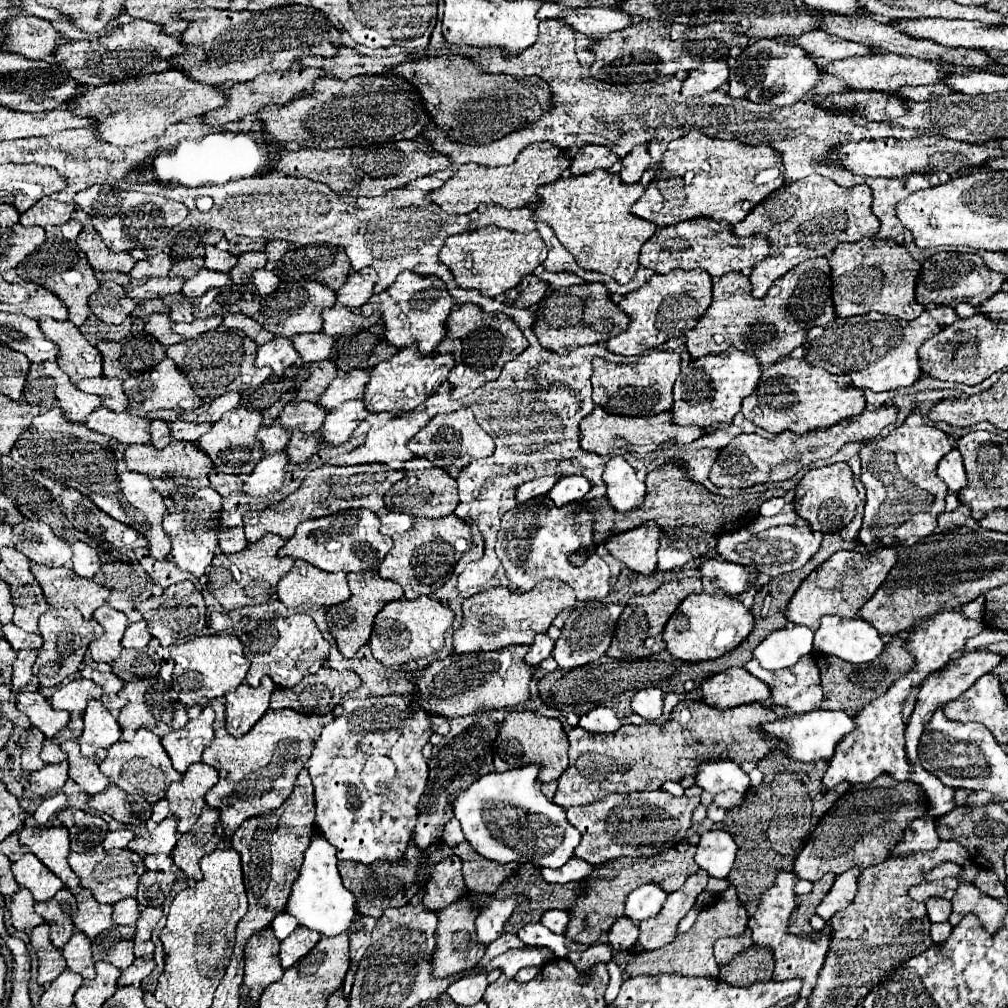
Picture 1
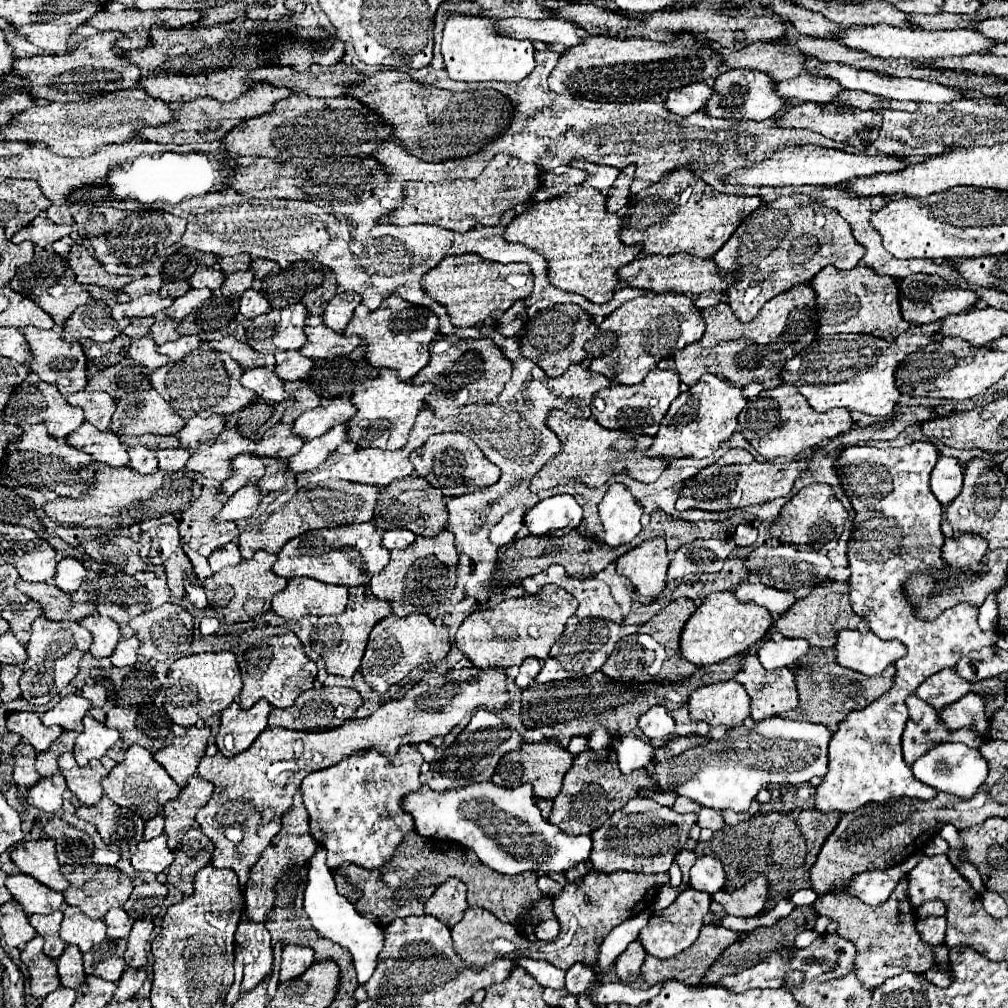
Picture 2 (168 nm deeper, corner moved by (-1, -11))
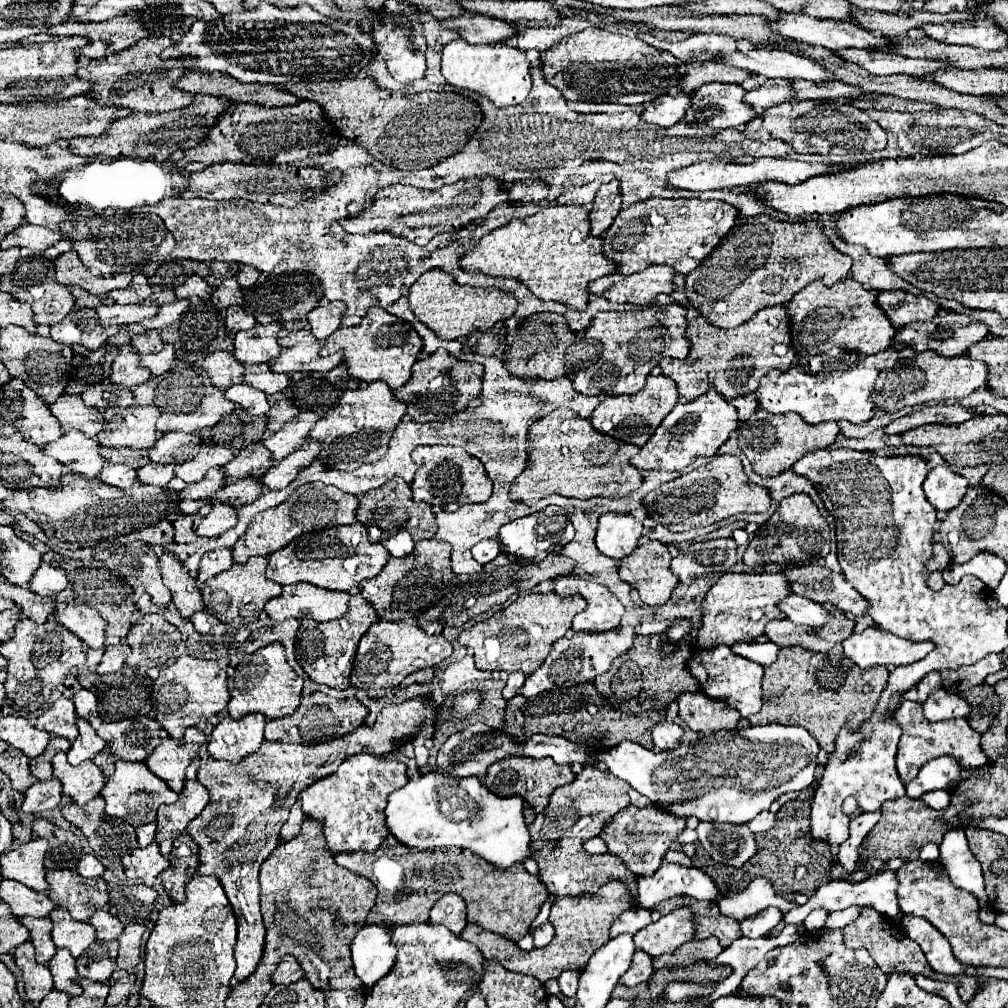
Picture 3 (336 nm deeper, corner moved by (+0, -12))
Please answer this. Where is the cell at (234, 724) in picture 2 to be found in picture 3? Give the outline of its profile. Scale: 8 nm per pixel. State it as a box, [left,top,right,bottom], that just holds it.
[207,713,263,763]

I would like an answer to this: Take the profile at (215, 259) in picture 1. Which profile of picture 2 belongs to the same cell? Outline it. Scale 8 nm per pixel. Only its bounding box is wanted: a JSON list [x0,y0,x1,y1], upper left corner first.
[188,266,224,290]

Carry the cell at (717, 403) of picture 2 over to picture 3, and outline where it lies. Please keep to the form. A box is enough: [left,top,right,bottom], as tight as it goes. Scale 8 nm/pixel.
[633,385,737,471]

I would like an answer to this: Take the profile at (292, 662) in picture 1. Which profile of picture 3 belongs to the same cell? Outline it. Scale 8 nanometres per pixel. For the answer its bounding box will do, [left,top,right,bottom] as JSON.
[229,641,303,719]

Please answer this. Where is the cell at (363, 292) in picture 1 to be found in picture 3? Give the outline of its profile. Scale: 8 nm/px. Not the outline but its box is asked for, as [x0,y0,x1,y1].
[307,301,347,341]

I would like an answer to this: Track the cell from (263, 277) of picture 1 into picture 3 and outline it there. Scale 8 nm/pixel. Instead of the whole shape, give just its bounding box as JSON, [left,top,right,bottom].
[225,305,255,331]

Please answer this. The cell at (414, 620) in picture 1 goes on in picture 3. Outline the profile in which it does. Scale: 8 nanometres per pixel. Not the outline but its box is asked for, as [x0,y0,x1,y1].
[351,621,453,697]

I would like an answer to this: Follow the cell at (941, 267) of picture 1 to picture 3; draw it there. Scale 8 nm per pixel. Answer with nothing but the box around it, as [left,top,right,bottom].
[877,289,941,327]

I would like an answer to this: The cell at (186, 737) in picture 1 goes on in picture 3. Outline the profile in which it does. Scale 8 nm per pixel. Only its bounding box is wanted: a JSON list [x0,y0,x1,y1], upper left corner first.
[145,727,205,793]

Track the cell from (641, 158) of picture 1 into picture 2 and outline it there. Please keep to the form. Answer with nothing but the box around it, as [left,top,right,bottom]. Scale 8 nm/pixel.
[606,166,634,214]

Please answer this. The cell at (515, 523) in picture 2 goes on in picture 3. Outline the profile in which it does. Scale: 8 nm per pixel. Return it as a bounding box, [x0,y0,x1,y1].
[473,537,501,563]

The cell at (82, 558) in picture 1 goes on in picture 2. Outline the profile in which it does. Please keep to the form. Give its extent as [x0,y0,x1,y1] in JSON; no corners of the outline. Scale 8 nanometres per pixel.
[52,558,86,594]

